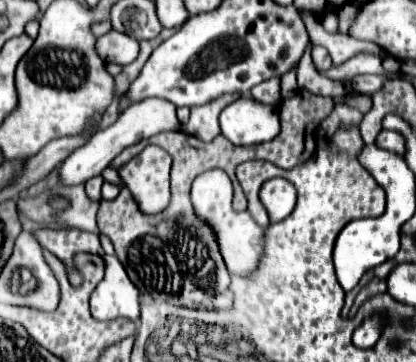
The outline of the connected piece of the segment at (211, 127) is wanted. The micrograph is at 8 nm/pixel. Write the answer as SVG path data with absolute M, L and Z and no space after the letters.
M220 96L220 100L214 100L212 104L190 108L190 120L188 124L182 124L182 132L202 142L212 142L216 136L220 136L218 116L232 100L234 96Z

